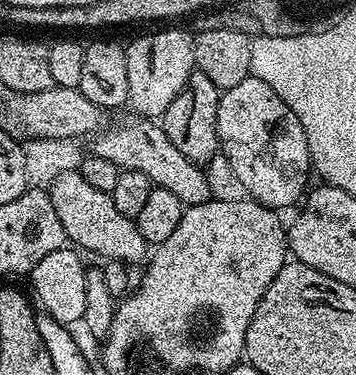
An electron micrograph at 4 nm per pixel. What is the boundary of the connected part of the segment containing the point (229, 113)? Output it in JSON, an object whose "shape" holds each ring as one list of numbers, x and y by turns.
{"shape":[[240,81,240,85,222,91,216,109,216,129,221,154,226,154,231,173,249,198,271,209,283,209,297,204,307,194,306,182,310,175,312,179,308,137,304,137,304,125,300,125,296,113,276,97,272,85]]}

